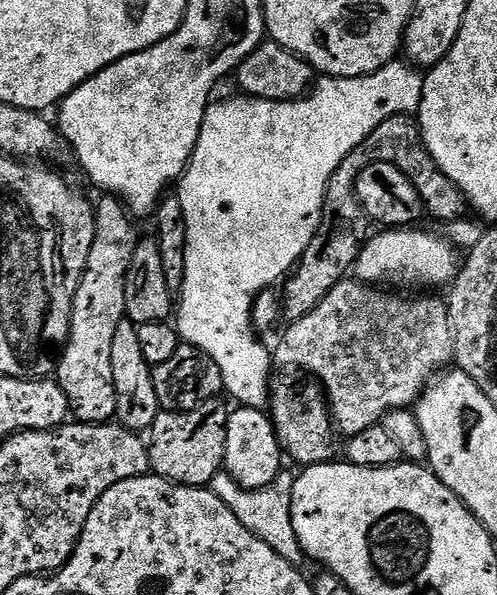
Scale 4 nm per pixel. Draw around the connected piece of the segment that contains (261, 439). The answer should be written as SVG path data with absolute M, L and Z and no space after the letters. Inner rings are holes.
M394 60L390 62L389 65L383 67L379 72L368 74L362 78L322 77L304 98L299 98L296 102L272 102L271 100L251 98L248 96L236 96L237 98L229 98L226 102L214 101L212 105L210 105L209 111L205 114L203 128L199 132L197 147L189 161L189 169L186 170L183 175L183 183L185 182L183 203L188 254L186 256L186 276L179 289L179 309L175 314L177 333L181 335L181 341L184 345L193 346L197 350L201 350L207 356L211 356L211 360L215 360L215 364L219 364L219 372L223 376L223 384L225 385L224 393L226 395L230 394L239 405L246 406L246 408L249 409L234 409L229 415L229 423L227 424L227 448L225 449L225 465L223 467L224 472L215 475L211 483L211 489L215 496L219 496L219 500L223 500L223 504L227 504L227 508L231 508L231 512L235 512L235 516L239 516L239 524L243 524L243 528L255 532L255 536L259 536L259 540L263 540L263 544L271 544L271 548L275 548L275 552L279 556L283 556L283 560L287 560L296 567L300 567L302 563L306 561L306 557L303 548L299 544L299 536L295 536L295 524L291 516L291 508L293 507L293 483L295 478L292 473L290 475L281 474L277 478L277 473L281 470L281 458L283 459L281 441L277 439L277 429L273 427L272 417L270 417L268 413L263 414L259 411L263 409L264 406L266 409L271 402L269 373L273 370L275 358L271 350L268 350L268 348L257 339L259 334L253 323L254 302L256 302L259 294L268 291L270 287L273 286L271 285L272 282L279 281L278 283L280 283L282 279L297 266L307 252L311 240L315 240L317 231L321 229L321 223L325 218L325 193L329 190L329 182L339 166L347 160L347 156L352 153L353 150L364 146L375 130L389 118L416 115L421 109L424 88L424 77L422 77L412 65L406 64L401 60Z

